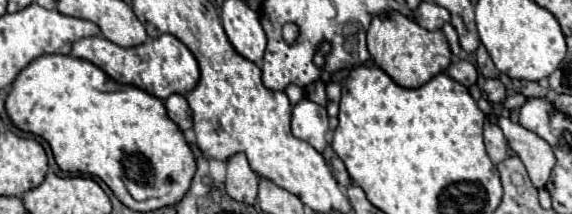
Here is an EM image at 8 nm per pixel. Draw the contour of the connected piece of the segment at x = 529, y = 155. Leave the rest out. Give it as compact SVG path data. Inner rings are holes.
M498 117L498 127L502 129L512 153L518 155L520 161L524 163L530 175L530 181L538 189L542 189L556 163L552 147L544 139L540 139L536 133L524 129L520 123L514 123L506 117Z

